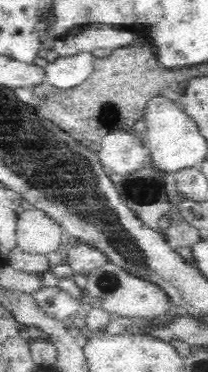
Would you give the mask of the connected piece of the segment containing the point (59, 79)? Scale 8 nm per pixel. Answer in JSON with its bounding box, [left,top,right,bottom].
[46,51,98,89]

